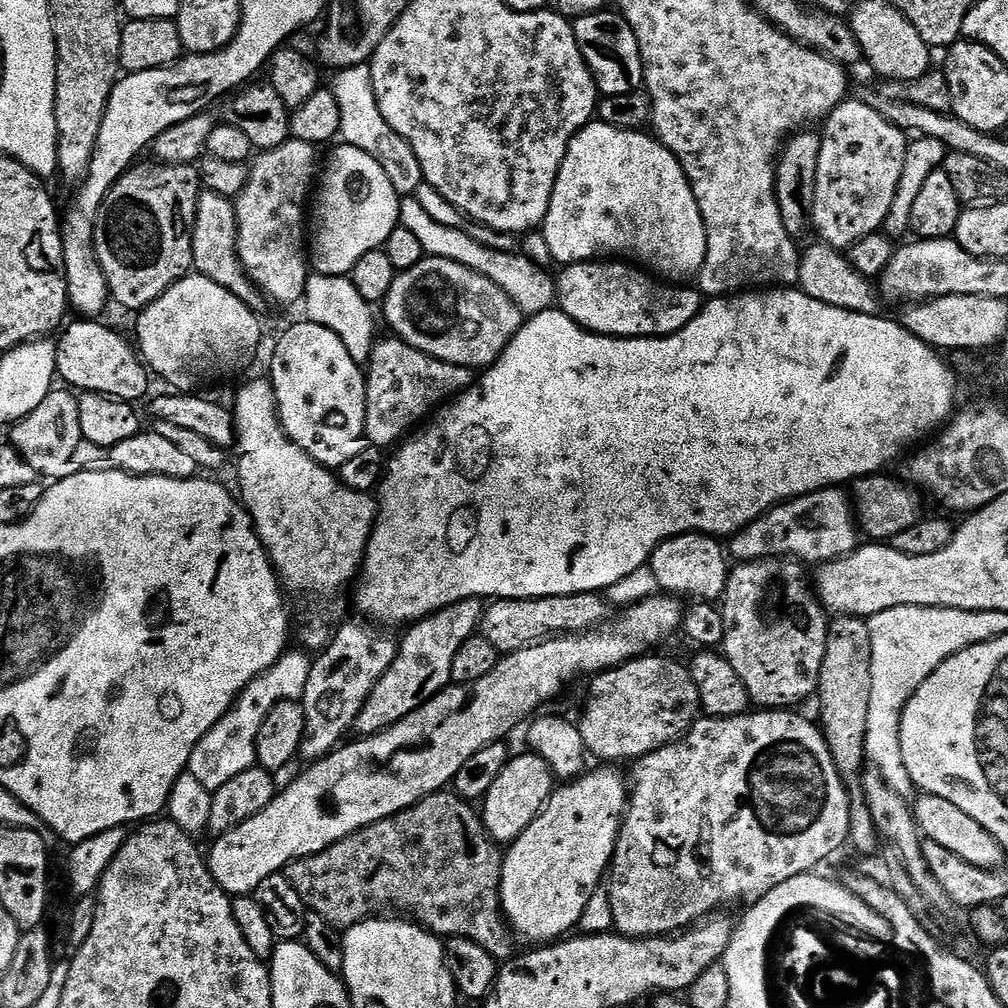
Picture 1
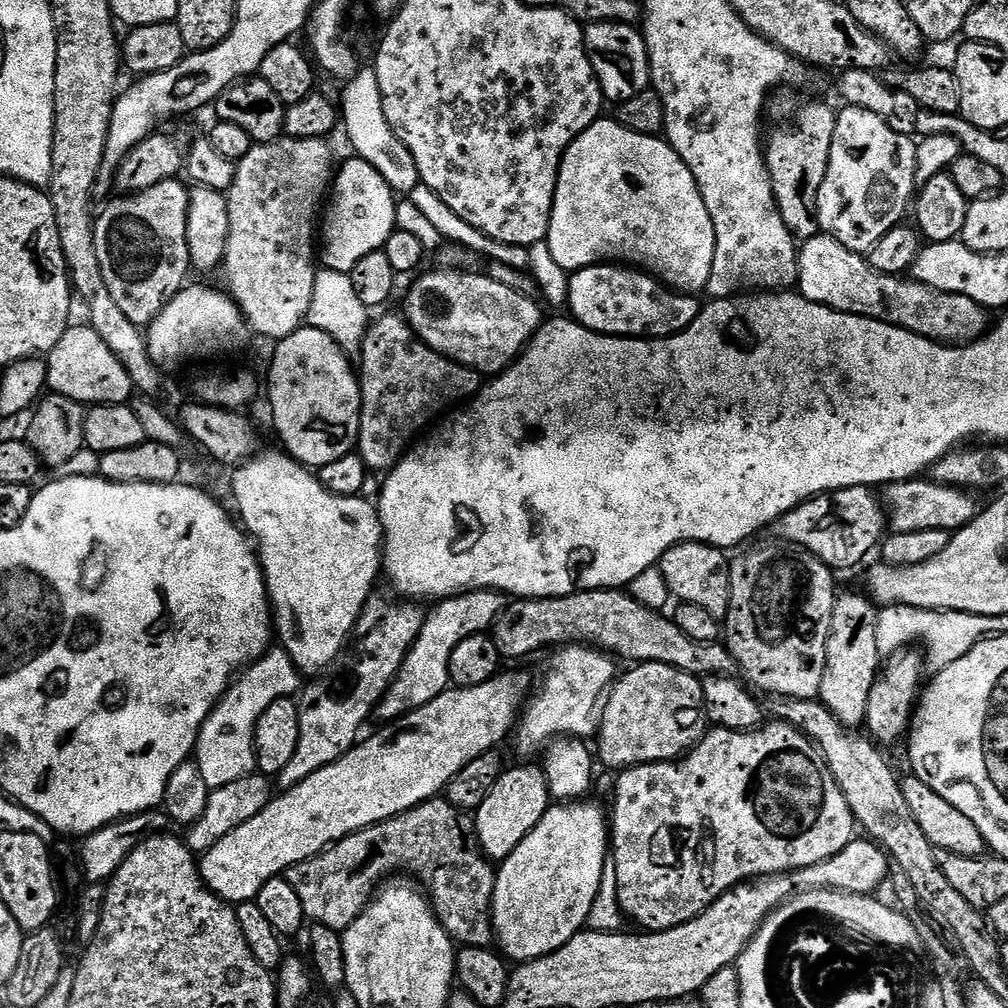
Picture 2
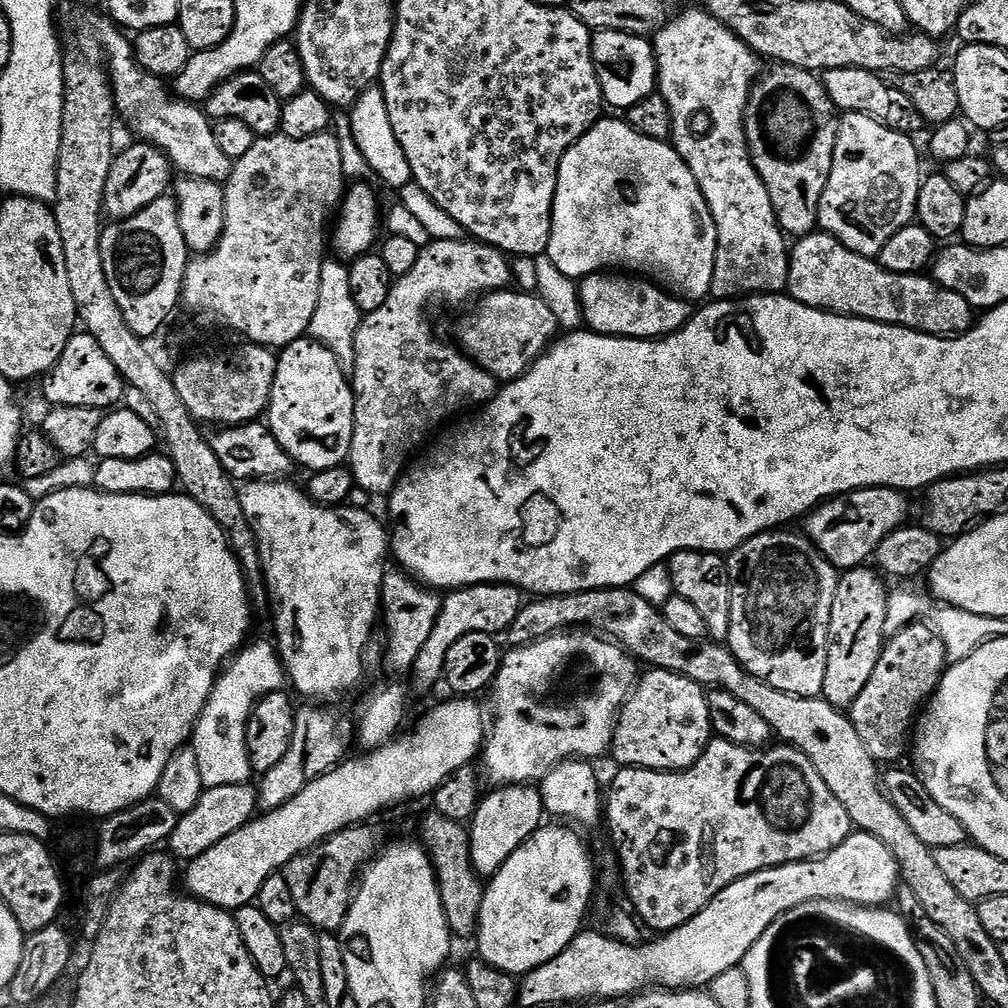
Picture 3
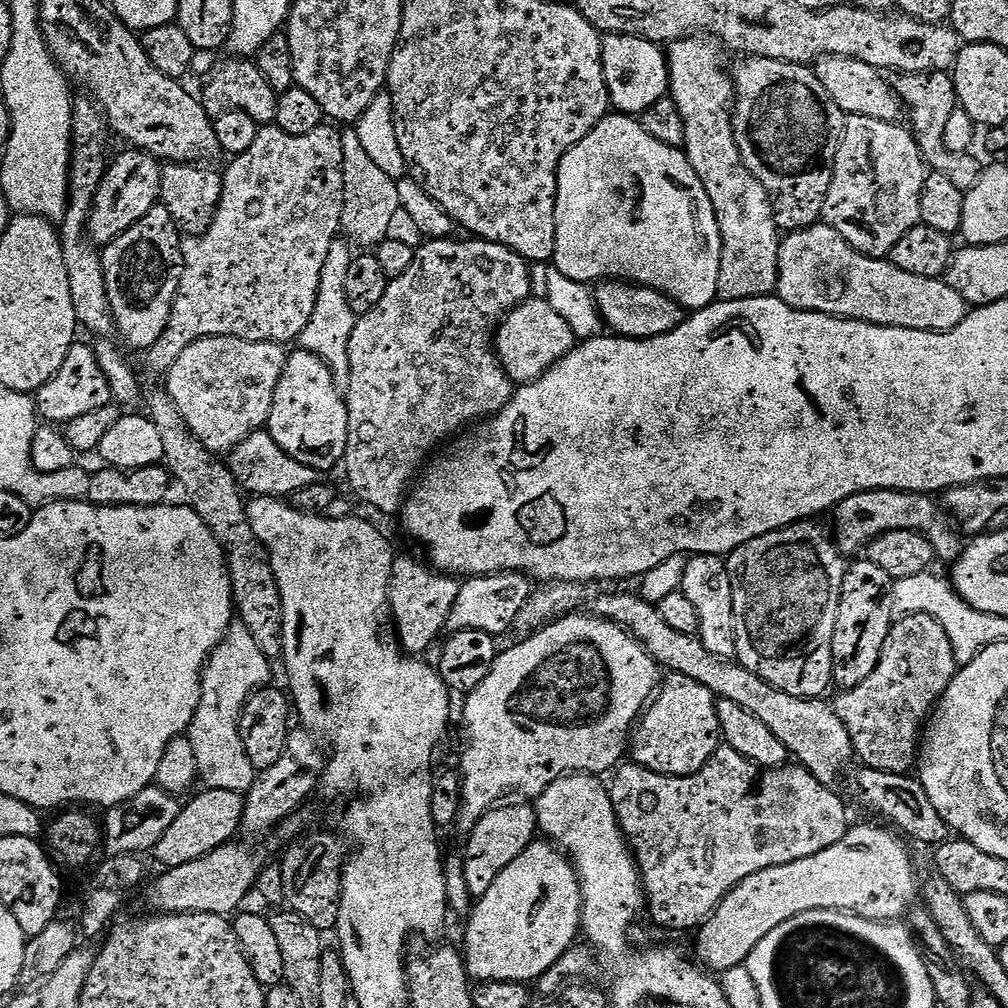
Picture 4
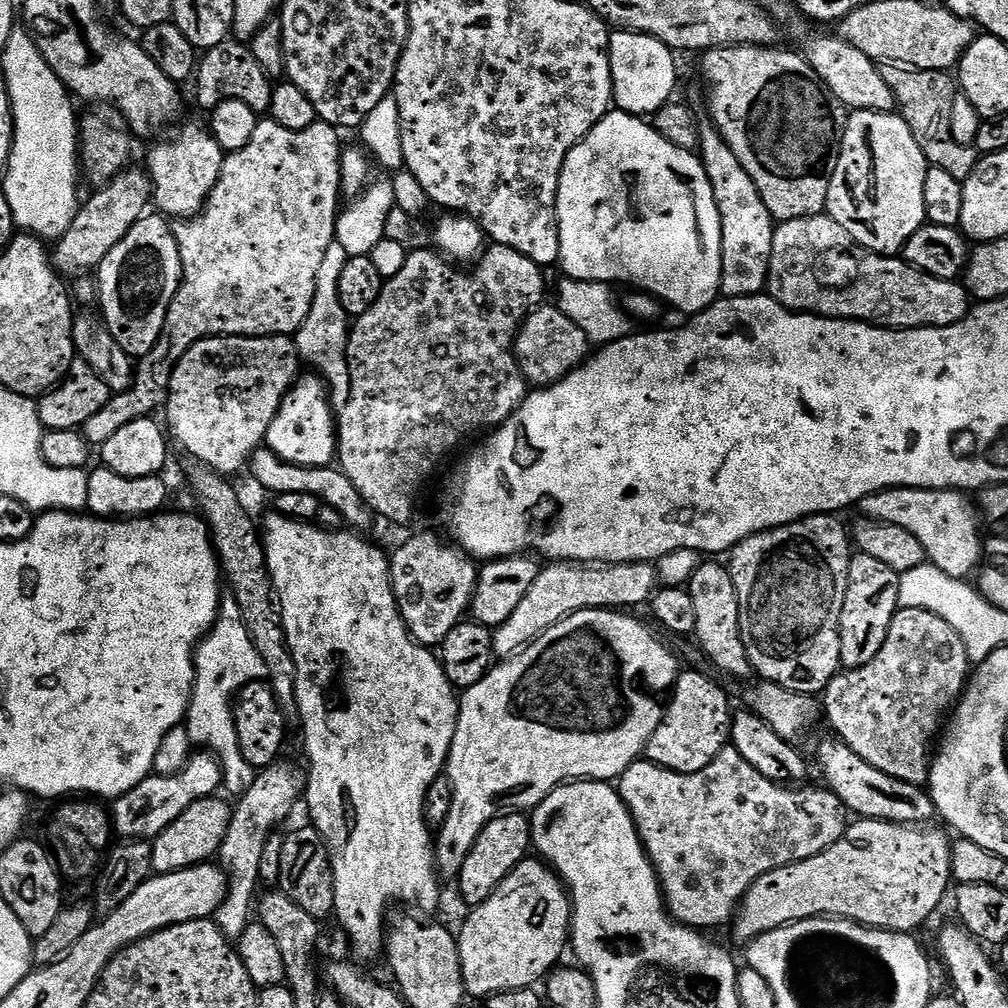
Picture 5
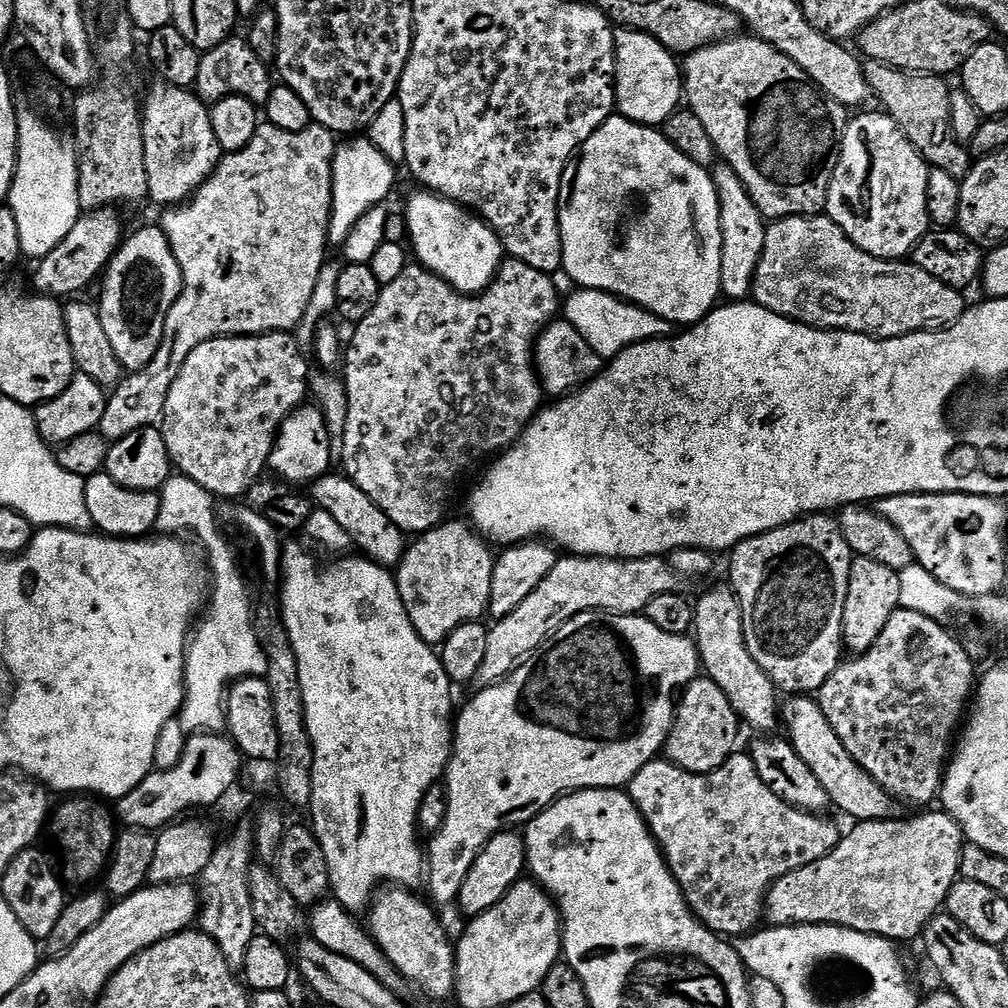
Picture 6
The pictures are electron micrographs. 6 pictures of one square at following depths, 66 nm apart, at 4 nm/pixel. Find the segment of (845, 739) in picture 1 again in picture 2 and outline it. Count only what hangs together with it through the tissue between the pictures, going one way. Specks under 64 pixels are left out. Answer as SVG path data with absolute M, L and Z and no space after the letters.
M856 592L837 595L830 618L830 634L826 638L826 670L822 674L819 701L834 714L845 728L856 730L868 719L870 690L882 668L882 654L878 650L878 608L867 595Z

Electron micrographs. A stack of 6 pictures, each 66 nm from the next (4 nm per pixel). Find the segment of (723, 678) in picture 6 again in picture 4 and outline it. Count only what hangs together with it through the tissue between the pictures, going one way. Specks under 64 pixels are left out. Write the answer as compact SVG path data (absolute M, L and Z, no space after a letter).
M688 556L686 574L682 574L680 591L690 598L690 603L698 610L700 641L710 654L730 660L736 654L736 619L734 618L734 590L730 582L730 570L723 556Z

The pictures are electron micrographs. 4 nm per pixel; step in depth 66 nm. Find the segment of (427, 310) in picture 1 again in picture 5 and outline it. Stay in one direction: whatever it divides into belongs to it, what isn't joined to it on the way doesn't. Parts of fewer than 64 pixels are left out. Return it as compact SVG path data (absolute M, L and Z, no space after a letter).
M557 306L533 308L524 317L516 333L514 351L516 365L524 376L525 385L533 389L548 388L579 368L590 355L590 343L582 332Z

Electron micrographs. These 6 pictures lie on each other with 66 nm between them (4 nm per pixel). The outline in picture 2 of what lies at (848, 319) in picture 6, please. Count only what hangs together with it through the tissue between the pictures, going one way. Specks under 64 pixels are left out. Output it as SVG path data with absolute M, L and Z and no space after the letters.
M818 234L803 241L798 248L798 259L799 295L836 312L869 316L871 320L896 324L919 336L927 336L929 340L953 346L963 346L973 340L979 340L989 331L989 313L984 305L962 294L936 292L911 278L876 272L861 253L851 252L832 236Z

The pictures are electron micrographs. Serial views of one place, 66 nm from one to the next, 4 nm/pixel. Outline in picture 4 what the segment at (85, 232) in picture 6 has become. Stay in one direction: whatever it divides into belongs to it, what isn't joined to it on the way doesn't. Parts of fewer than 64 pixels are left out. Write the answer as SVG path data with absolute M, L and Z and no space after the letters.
M129 147L115 161L109 163L104 171L102 182L98 186L98 194L94 198L92 213L88 219L88 239L96 246L107 246L114 242L134 222L146 218L152 208L157 207L160 199L161 161L143 152L140 148Z

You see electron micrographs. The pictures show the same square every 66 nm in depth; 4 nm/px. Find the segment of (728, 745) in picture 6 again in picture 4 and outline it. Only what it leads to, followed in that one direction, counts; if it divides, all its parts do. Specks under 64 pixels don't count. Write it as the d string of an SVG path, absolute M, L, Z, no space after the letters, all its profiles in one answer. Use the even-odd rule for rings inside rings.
M671 673L661 683L634 728L630 756L635 763L663 776L698 774L706 762L722 747L718 726L717 698L702 682ZM669 679L669 680L668 680Z

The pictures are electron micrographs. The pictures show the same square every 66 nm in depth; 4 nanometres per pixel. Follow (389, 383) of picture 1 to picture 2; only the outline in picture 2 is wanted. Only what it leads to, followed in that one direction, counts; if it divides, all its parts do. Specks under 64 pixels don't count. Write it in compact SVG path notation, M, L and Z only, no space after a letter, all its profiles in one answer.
M403 315L384 316L373 323L364 335L361 362L358 365L360 381L360 439L358 453L368 468L379 474L395 468L401 456L409 451L410 445L421 435L420 431L435 418L439 412L452 408L455 404L471 401L482 387L481 373L464 364L438 354L430 346L417 338Z

